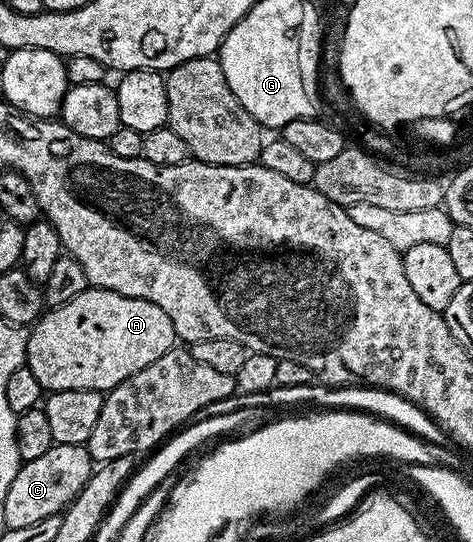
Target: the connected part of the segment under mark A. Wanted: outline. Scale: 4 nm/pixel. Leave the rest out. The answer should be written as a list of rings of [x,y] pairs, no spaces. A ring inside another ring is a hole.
[[[93,286],[87,287],[84,294],[72,298],[72,302],[49,309],[33,325],[32,331],[26,342],[25,367],[30,368],[32,374],[40,378],[43,389],[50,392],[96,390],[105,394],[120,382],[124,382],[124,378],[152,366],[152,362],[156,362],[160,354],[164,354],[176,344],[172,322],[168,314],[160,310],[160,306],[147,300],[128,298],[124,294]]]

